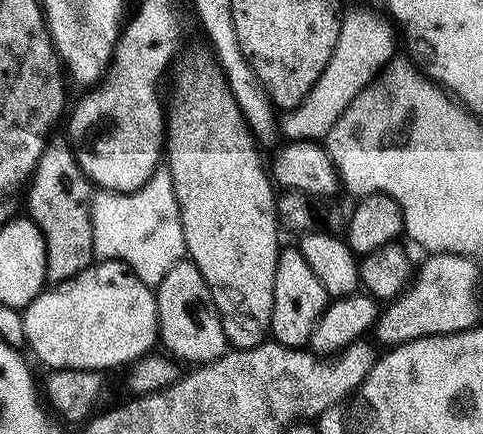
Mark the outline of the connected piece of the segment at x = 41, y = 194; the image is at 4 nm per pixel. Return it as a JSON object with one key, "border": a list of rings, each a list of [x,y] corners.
{"border":[[[62,140],[62,142],[51,141],[44,153],[40,156],[37,166],[34,167],[34,173],[29,179],[28,187],[30,191],[26,194],[26,206],[28,209],[28,217],[36,223],[40,228],[40,232],[44,236],[44,244],[46,245],[46,277],[51,283],[57,284],[59,282],[67,282],[69,278],[74,278],[81,270],[86,270],[95,261],[96,255],[94,253],[94,241],[92,240],[92,216],[90,215],[90,203],[92,201],[92,183],[86,177],[78,166],[78,161],[74,155],[74,148],[70,145],[69,141]]]}

